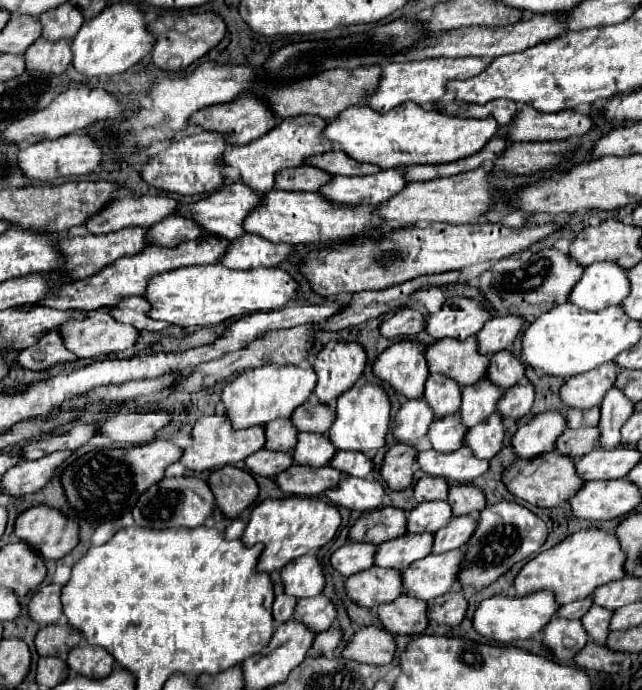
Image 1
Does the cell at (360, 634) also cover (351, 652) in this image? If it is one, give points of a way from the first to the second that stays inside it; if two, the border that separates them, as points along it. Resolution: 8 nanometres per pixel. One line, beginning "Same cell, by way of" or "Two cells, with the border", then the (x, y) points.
Same cell, by way of (360, 644)

